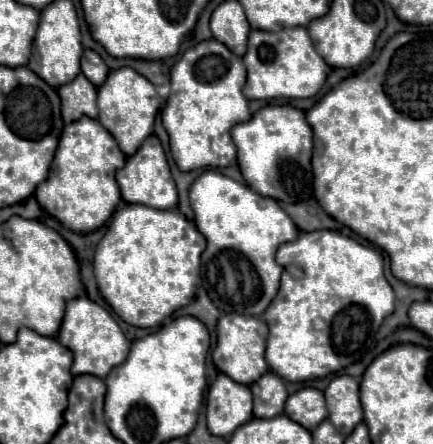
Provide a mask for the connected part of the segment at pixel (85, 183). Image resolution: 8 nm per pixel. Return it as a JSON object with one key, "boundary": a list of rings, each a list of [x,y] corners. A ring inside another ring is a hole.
{"boundary":[[[82,116],[80,120],[64,126],[50,176],[36,188],[34,196],[38,204],[66,228],[74,232],[92,232],[110,220],[122,200],[114,174],[124,162],[126,156],[118,148],[114,136],[110,136],[98,120]]]}

